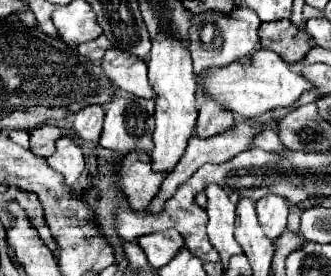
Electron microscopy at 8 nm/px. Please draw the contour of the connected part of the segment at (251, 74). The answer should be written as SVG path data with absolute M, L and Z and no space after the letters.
M259 49L251 55L251 63L247 67L233 63L231 67L213 69L201 75L201 89L221 107L237 113L239 117L261 117L277 107L289 107L297 103L305 91L313 89L313 85L299 71L291 69L291 65L285 63L275 51Z

